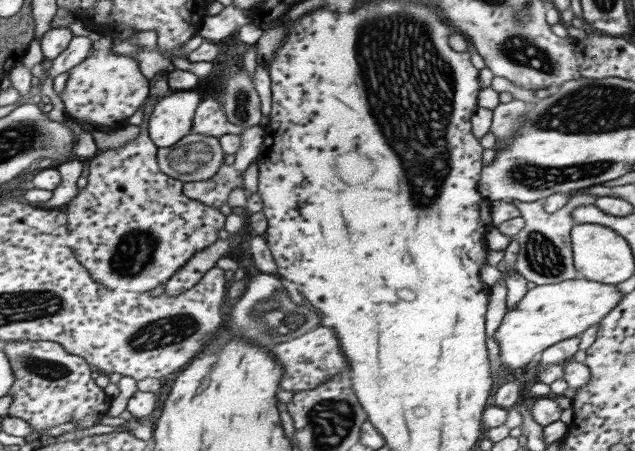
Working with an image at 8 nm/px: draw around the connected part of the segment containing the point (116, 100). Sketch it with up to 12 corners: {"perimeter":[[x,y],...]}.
{"perimeter":[[80,20],[68,28],[92,44],[65,71],[70,119],[123,128],[148,98],[133,56]]}

